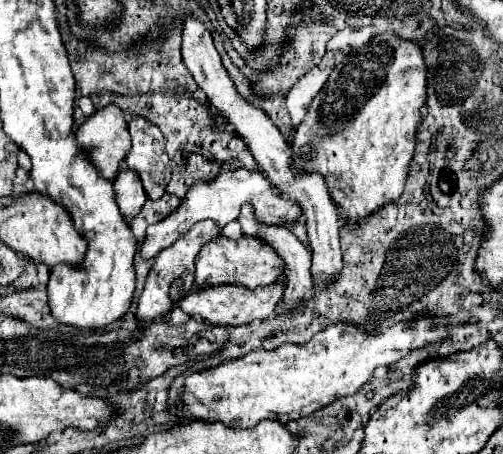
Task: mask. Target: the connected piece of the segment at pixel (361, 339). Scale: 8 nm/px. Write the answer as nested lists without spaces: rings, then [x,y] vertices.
[[[431,316],[397,322],[377,334],[355,322],[335,322],[305,344],[253,350],[239,360],[227,360],[215,368],[189,374],[179,400],[183,410],[177,410],[177,416],[209,422],[219,420],[237,428],[251,428],[263,418],[275,418],[281,422],[299,420],[341,396],[355,394],[379,366],[395,364],[411,350],[441,342],[447,336],[449,326],[437,324]]]

